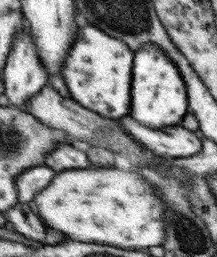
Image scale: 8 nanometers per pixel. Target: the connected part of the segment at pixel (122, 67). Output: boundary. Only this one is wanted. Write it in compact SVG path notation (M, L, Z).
M84 22L61 74L71 98L86 105L86 109L102 113L102 117L120 119L128 115L132 107L135 56L136 53L124 41Z

